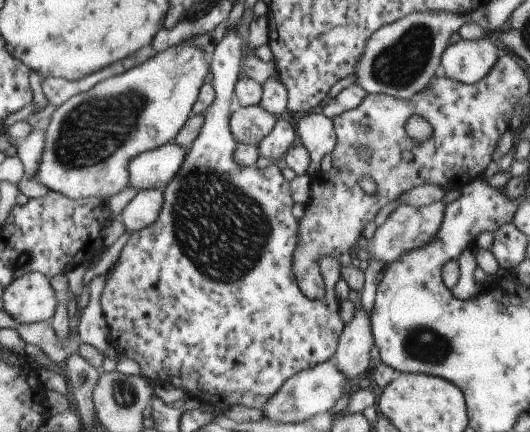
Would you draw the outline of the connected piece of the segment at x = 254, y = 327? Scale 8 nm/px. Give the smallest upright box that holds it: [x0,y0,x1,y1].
[102,28,346,410]

